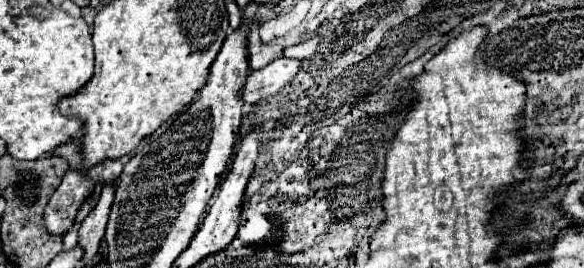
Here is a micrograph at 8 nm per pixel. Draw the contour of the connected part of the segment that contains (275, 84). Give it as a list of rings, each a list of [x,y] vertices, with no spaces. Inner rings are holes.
[[[275,59],[263,69],[251,71],[241,91],[243,101],[257,103],[259,99],[275,95],[297,75],[297,71],[299,71],[299,61],[295,59]]]

